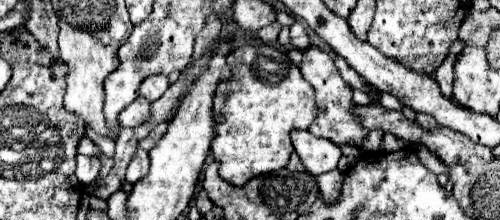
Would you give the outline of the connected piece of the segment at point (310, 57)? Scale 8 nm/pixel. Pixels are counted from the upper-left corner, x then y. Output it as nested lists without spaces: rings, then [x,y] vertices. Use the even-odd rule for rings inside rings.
[[[310,46],[306,52],[304,52],[304,60],[300,64],[300,70],[302,70],[302,76],[314,86],[314,92],[316,92],[316,104],[318,104],[318,116],[314,118],[314,122],[310,124],[310,132],[314,136],[322,136],[322,138],[328,138],[332,140],[336,146],[344,146],[344,144],[350,144],[350,146],[362,146],[366,136],[368,136],[368,130],[360,124],[358,116],[356,116],[356,102],[352,100],[352,86],[346,84],[338,72],[338,68],[334,66],[334,60],[328,52],[316,48],[316,46]]]

